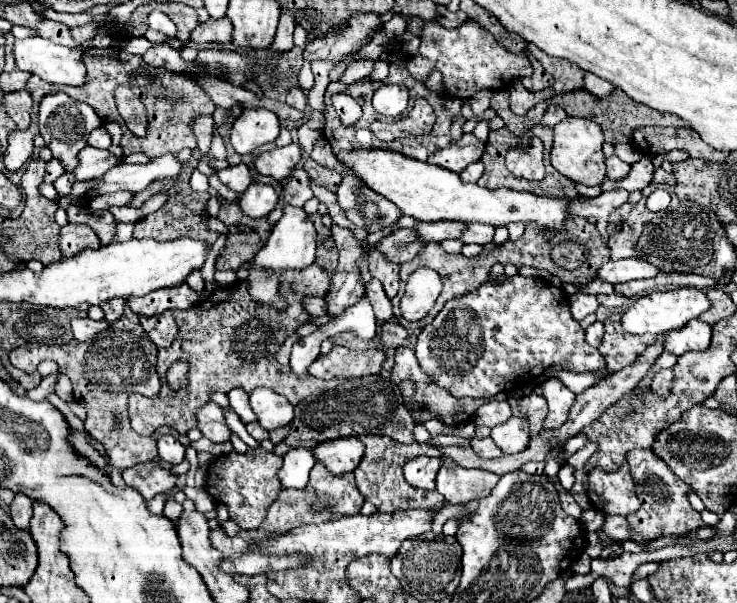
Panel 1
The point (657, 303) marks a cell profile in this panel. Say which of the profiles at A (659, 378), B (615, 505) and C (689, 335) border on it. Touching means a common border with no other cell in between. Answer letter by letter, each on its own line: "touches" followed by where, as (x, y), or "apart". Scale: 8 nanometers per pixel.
A: apart
B: apart
C: touches (682, 326)

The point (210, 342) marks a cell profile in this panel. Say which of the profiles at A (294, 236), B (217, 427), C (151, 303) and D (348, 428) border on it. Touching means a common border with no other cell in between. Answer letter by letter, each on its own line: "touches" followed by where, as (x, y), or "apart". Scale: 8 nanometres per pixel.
A: touches (266, 303)
B: touches (195, 413)
C: touches (187, 308)
D: touches (302, 400)

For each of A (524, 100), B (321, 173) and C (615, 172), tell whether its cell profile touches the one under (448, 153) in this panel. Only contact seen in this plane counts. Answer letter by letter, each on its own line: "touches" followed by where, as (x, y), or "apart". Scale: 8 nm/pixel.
A: apart
B: apart
C: apart

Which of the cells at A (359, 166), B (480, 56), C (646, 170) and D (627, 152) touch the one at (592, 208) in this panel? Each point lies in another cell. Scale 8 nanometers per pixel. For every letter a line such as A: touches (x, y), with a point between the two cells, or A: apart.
A: touches (567, 208)
B: apart
C: touches (616, 189)
D: apart

